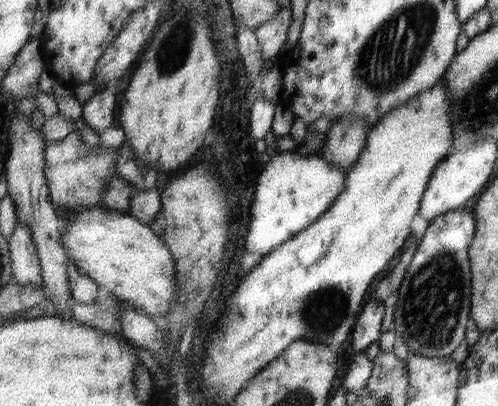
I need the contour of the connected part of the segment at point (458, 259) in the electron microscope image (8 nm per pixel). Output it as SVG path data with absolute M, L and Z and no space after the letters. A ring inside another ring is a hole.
M473 209L449 211L429 223L424 237L417 246L403 284L395 296L399 304L395 308L397 326L394 331L407 344L409 354L425 355L429 358L450 358L453 350L465 340L467 322L472 319L473 276L471 276L471 262L469 262L469 246L475 238L475 232L477 232L477 219Z

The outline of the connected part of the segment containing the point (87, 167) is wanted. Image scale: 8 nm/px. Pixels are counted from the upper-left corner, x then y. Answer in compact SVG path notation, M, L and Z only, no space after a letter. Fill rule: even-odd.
M81 129L73 131L67 138L48 140L45 144L46 164L48 164L45 175L55 209L65 211L77 209L79 206L102 205L111 178L118 178L115 166L117 154L129 149L124 143L117 147L103 146L100 143L91 146L86 141L83 142Z

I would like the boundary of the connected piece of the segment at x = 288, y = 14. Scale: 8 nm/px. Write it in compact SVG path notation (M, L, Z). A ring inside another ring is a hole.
M281 8L274 20L264 23L256 29L258 41L262 46L263 56L271 64L284 56L285 44L293 23L292 8Z

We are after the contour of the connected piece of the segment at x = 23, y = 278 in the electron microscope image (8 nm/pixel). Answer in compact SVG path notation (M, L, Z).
M17 221L11 237L10 250L13 261L13 282L35 285L42 282L41 261L33 231L27 223Z

